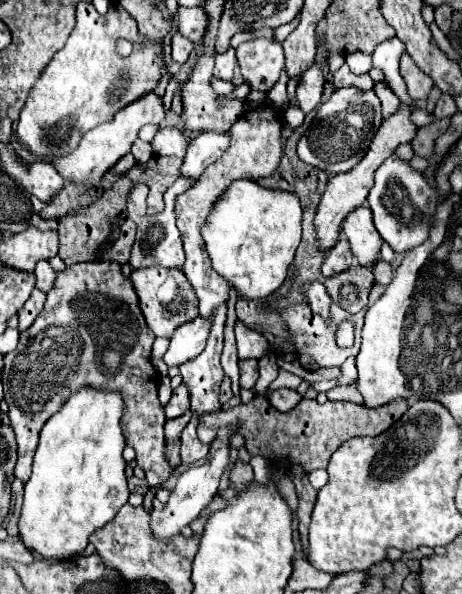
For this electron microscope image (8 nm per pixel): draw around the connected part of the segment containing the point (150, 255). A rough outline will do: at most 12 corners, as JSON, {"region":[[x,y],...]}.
{"region":[[176,181],[164,211],[138,223],[132,267],[182,267],[174,199],[192,187]]}

